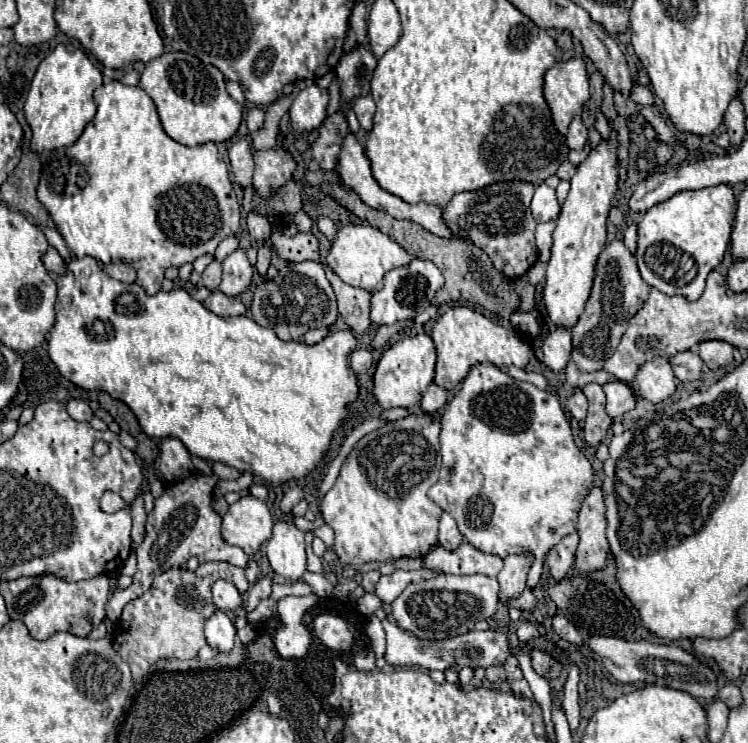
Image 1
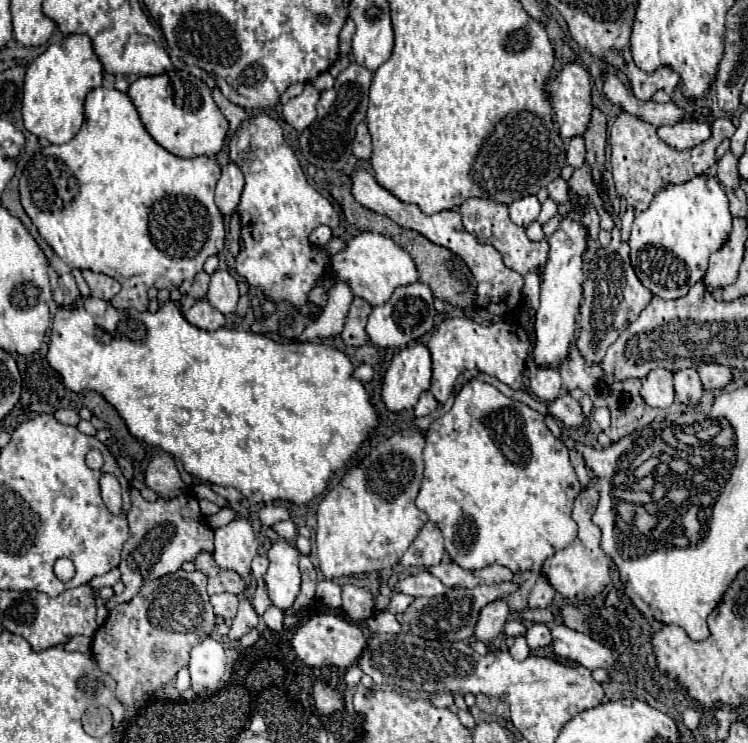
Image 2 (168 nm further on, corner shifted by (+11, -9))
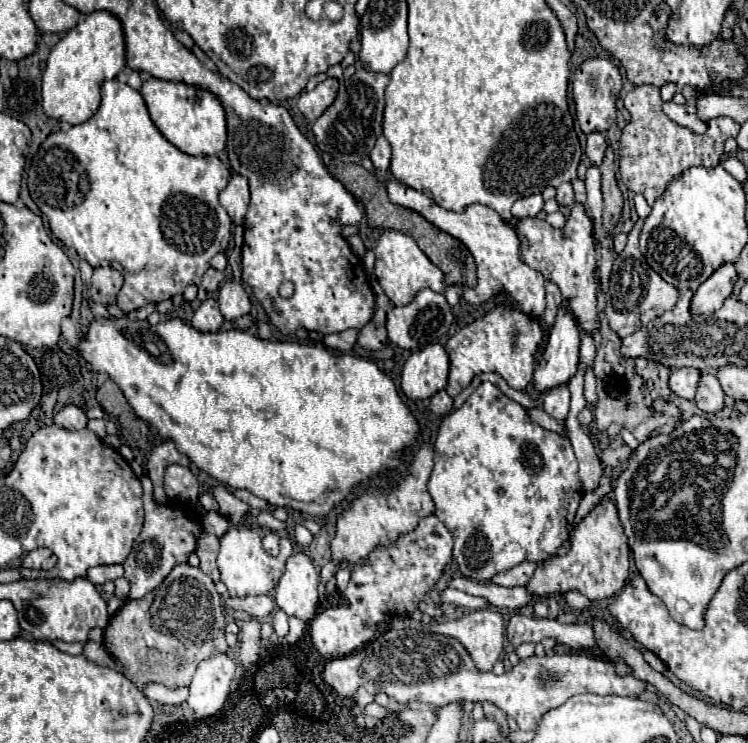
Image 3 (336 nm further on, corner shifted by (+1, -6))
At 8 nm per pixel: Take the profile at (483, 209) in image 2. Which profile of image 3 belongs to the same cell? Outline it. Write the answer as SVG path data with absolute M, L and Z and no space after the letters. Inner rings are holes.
M576 202L572 206L572 212L566 218L566 226L552 228L546 224L546 220L540 218L524 218L516 226L518 236L522 238L522 260L532 266L534 270L542 272L550 282L554 282L570 312L578 320L578 326L590 334L596 336L600 332L600 314L598 314L598 282L596 282L596 266L598 266L598 252L594 244L594 222L586 212L586 206L582 202Z

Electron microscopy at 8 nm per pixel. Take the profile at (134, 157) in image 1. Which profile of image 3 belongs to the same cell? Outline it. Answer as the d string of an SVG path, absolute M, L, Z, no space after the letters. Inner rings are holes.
M116 78L114 80L106 80L102 84L102 102L100 102L98 112L90 120L86 120L82 124L68 126L64 130L52 132L40 144L40 150L32 158L32 164L30 164L30 170L28 170L28 190L30 190L30 196L38 204L38 208L42 210L42 214L48 216L52 234L58 240L62 240L64 246L76 248L78 256L84 258L84 260L88 260L92 266L98 266L100 262L116 262L116 264L120 264L128 272L128 274L124 272L124 276L126 276L124 288L118 294L118 308L124 310L124 312L142 308L146 304L158 304L158 302L168 300L168 298L172 298L176 294L182 294L188 284L200 284L202 274L210 268L210 258L216 256L218 252L224 252L228 248L228 242L230 242L230 224L232 222L230 222L230 216L226 214L226 210L218 202L218 194L220 194L220 190L226 188L228 180L230 180L230 170L228 170L228 166L218 156L200 156L198 158L198 156L184 154L174 144L170 144L160 134L160 130L154 126L154 122L150 120L150 114L148 114L148 108L144 104L142 94L138 90L130 88L128 84L116 80ZM60 180L64 180L66 194L60 194ZM144 272L148 272L150 276L144 278Z

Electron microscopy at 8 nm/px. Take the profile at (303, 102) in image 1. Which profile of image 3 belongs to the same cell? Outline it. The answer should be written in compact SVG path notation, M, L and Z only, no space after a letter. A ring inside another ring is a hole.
M326 78L312 92L304 90L300 94L300 98L298 98L298 110L308 120L314 122L336 100L336 92L338 92L338 80L336 78Z

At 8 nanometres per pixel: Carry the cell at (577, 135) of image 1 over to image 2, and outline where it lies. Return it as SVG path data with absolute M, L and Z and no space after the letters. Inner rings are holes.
M580 135L572 137L568 143L568 151L566 151L566 159L572 167L582 167L584 163L584 139Z

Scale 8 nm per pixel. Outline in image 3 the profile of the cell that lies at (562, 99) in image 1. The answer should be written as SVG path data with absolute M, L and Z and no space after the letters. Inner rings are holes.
M590 58L582 62L574 72L572 90L576 102L576 116L584 134L606 132L610 126L616 124L616 100L622 90L622 74L616 64L606 58Z

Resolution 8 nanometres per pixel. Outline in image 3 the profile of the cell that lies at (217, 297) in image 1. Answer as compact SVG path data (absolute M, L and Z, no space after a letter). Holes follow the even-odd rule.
M208 298L204 300L198 310L194 312L194 318L192 318L192 326L198 330L198 332L216 332L220 330L224 318L218 310L218 302L214 298Z

